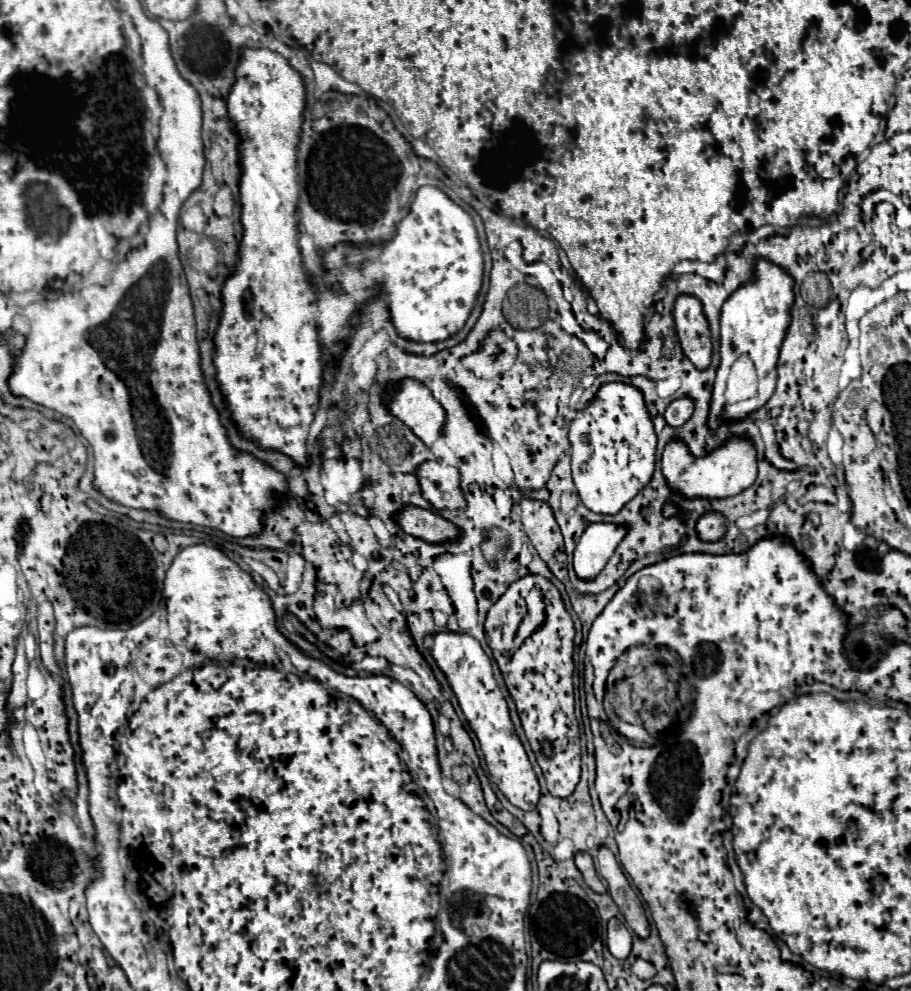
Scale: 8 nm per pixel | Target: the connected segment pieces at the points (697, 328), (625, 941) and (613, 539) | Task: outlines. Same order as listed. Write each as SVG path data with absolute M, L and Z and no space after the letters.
M680 294L674 302L672 314L684 354L692 360L696 368L700 370L708 368L712 342L710 342L710 328L702 310L702 302L696 296Z
M610 918L608 922L608 950L614 958L628 958L630 956L630 948L632 948L632 936L628 932L628 928L618 920L618 918Z
M590 524L574 550L574 570L582 580L596 578L616 546L628 534L626 526L620 524Z

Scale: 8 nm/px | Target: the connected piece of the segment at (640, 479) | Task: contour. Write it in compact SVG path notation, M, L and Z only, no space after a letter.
M606 382L568 430L572 480L586 508L598 514L616 514L654 474L656 432L642 392L624 382Z

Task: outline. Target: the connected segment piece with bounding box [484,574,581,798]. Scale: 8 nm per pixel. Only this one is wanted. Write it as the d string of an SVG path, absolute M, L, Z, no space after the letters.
M524 576L516 582L512 582L508 586L508 590L498 598L498 602L488 610L488 616L486 616L486 622L484 622L484 630L486 630L486 636L490 638L490 650L500 666L500 672L504 676L504 682L508 686L508 692L516 704L516 710L518 710L518 716L520 716L520 722L522 722L522 728L524 728L524 734L530 742L530 748L536 756L536 762L538 766L542 768L542 774L544 774L544 780L546 780L546 786L550 790L552 796L558 796L558 798L568 798L578 780L580 780L581 774L581 745L580 745L580 728L578 728L578 720L574 716L574 688L572 688L572 672L574 672L574 662L572 662L572 652L574 652L574 636L576 636L576 628L574 628L574 622L572 622L572 616L568 614L562 598L556 596L554 602L550 602L550 616L548 616L548 624L542 626L542 630L534 632L514 654L512 654L512 648L514 648L514 638L516 638L516 632L518 632L518 624L520 620L526 616L526 594L530 588L538 586L538 588L544 588L548 582L542 578L542 576Z

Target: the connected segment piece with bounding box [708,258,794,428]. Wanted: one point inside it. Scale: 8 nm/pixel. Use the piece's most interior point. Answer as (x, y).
(755, 319)

